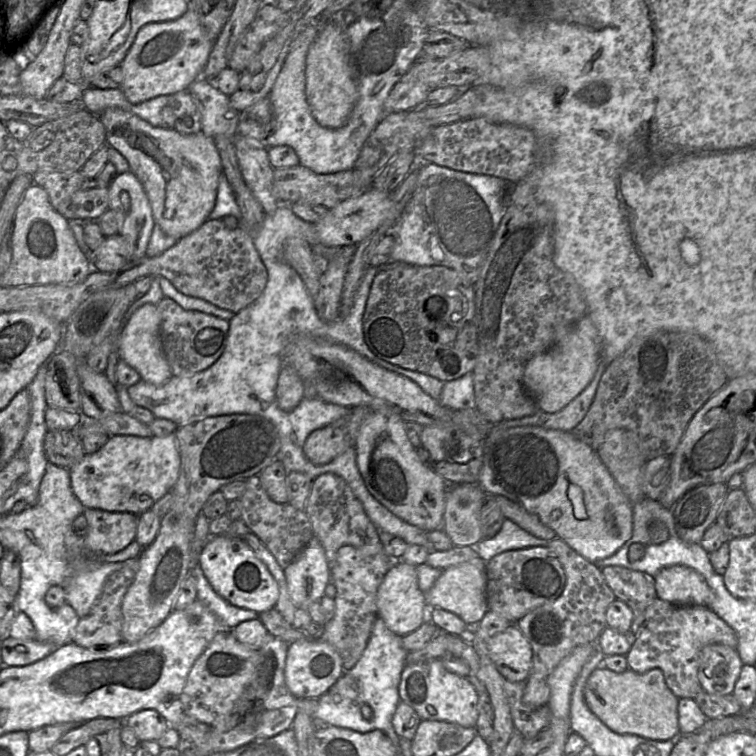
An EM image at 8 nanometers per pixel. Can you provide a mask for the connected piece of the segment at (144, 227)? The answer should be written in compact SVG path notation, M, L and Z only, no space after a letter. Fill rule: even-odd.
M132 171L119 174L109 187L109 209L116 214L119 235L132 247L133 259L146 257L155 222L147 194Z

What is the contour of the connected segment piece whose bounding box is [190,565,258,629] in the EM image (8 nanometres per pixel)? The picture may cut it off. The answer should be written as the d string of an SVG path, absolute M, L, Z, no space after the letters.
M199 565L192 568L190 575L194 576L197 581L197 600L203 603L224 627L233 629L241 622L258 618L257 612L233 606L219 596L211 587Z

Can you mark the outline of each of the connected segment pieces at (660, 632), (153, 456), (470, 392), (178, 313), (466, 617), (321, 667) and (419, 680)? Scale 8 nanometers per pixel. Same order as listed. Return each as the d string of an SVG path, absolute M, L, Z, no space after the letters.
M656 598L646 608L644 621L639 632L633 636L633 644L626 654L628 669L636 673L645 673L651 669L659 669L672 693L679 699L690 698L703 691L698 679L699 654L702 649L711 644L722 644L737 649L738 636L736 632L709 607L679 606Z
M175 434L166 437L110 436L97 452L86 454L69 470L71 488L85 508L129 512L137 516L171 491L180 472Z
M473 371L451 381L445 381L437 401L452 409L475 408Z
M170 298L157 304L161 317L162 348L173 376L190 377L212 366L223 353L229 332L229 321L199 311L184 310Z
M481 557L442 571L431 589L426 593L428 608L442 608L459 616L468 627L475 627L488 611L486 598L487 572Z
M302 639L288 647L284 677L289 692L297 699L319 699L346 672L339 654L326 641Z
M439 658L405 665L401 673L399 696L422 720L446 721L463 727L477 725L479 697L476 688L467 677L448 671Z

